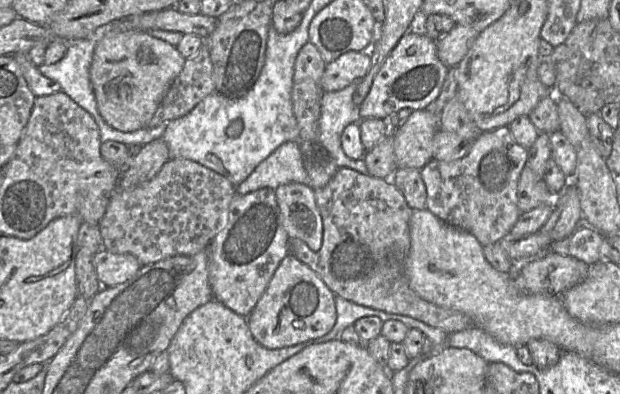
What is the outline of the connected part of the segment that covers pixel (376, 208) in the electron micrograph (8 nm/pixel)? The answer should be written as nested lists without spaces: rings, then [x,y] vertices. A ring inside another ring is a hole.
[[[338,168],[328,184],[314,190],[314,194],[323,223],[321,248],[313,251],[304,241],[292,238],[289,254],[314,271],[335,296],[361,306],[409,316],[448,334],[475,327],[468,315],[434,305],[410,288],[407,260],[413,209],[391,180]]]

